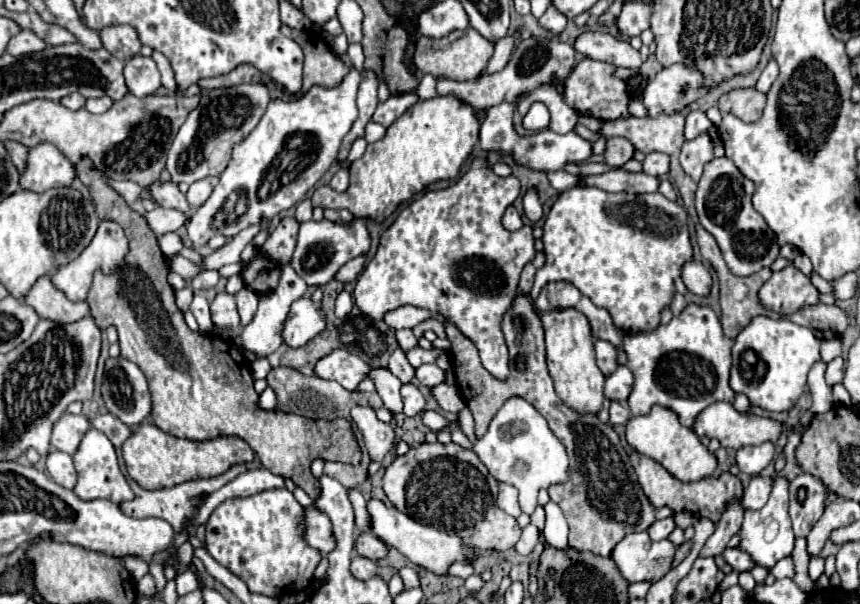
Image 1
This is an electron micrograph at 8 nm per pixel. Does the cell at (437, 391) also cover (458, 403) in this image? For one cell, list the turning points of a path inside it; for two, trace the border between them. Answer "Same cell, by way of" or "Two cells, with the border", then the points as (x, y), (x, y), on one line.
Same cell, by way of (447, 398)

